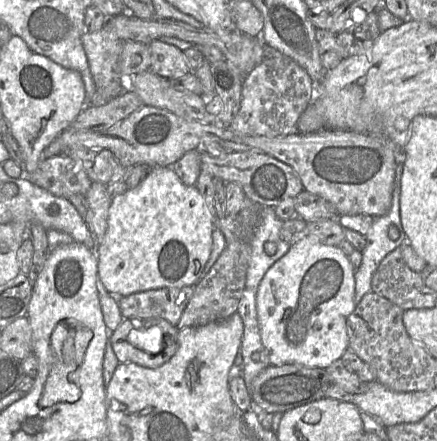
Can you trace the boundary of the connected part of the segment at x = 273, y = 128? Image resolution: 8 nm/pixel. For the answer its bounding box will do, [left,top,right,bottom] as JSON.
[228,47,315,137]

